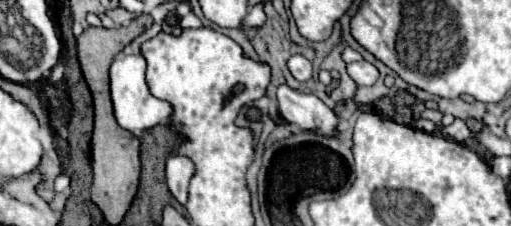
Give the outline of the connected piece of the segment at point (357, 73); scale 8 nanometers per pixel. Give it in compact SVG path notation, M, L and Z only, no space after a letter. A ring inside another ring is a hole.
M361 60L361 62L351 62L347 64L347 74L353 78L357 86L373 86L375 80L379 78L379 72L373 64Z

